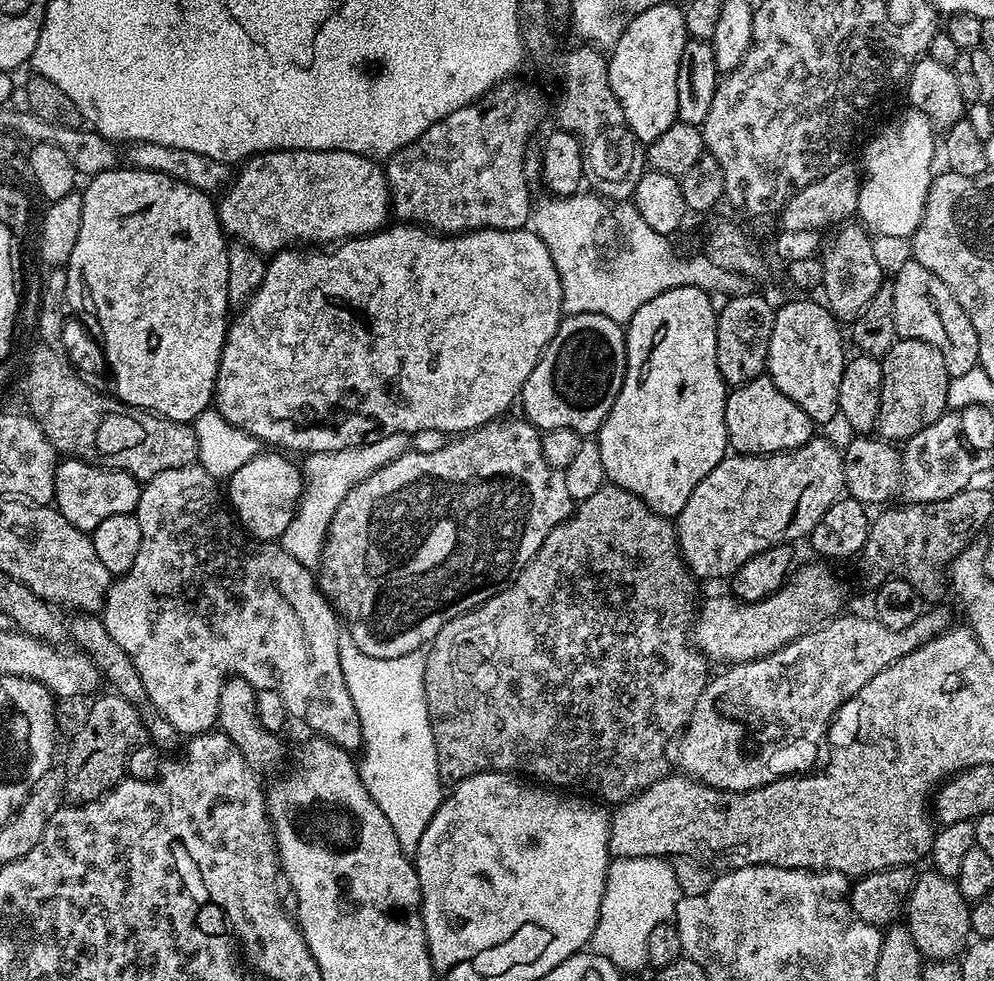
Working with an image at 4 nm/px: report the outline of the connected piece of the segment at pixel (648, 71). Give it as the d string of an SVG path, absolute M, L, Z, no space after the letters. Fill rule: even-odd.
M662 2L658 6L650 6L650 10L642 10L631 17L632 21L623 25L622 31L611 45L607 57L610 90L614 90L614 98L618 98L622 114L626 114L626 122L641 145L653 144L670 126L678 120L678 62L682 62L682 50L690 39L684 21L684 9L678 3Z

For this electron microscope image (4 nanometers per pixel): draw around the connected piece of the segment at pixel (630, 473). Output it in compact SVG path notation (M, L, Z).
M691 284L690 286L671 288L654 298L650 298L650 302L646 302L646 306L642 306L632 315L624 334L626 370L624 371L622 390L618 390L618 398L614 398L614 406L609 410L598 433L605 477L622 490L630 490L635 496L642 498L642 502L646 502L646 506L650 506L659 516L669 518L679 516L686 506L686 498L690 498L690 494L694 494L694 486L698 486L698 482L702 482L702 478L706 478L706 474L710 474L710 470L714 470L714 466L718 466L718 462L722 462L729 451L726 418L724 417L728 392L722 374L718 370L718 358L716 357L716 318L718 312L714 304L712 308L712 303L714 300L709 293L695 288Z

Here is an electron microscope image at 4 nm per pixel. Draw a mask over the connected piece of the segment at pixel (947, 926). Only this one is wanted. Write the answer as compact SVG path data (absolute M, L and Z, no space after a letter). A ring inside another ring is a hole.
M934 870L927 871L917 875L916 884L908 895L906 923L921 956L929 961L950 960L963 953L973 935L970 904L962 898L955 880L942 878L942 874Z

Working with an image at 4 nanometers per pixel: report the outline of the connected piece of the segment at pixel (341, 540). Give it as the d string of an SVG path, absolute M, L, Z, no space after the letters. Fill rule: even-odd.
M497 418L488 421L486 436L481 428L474 428L470 432L457 435L453 442L445 442L442 450L433 452L405 451L404 455L396 460L391 460L386 466L382 466L376 472L371 472L365 480L355 484L342 498L338 510L328 527L328 536L324 539L324 553L320 555L318 565L318 583L325 596L328 597L333 608L342 617L346 625L347 635L352 637L353 642L366 654L374 658L398 658L411 652L420 652L442 630L446 622L450 622L463 612L471 612L473 608L485 604L491 596L496 595L501 588L516 579L516 575L528 565L538 554L546 534L554 530L567 516L574 511L574 501L570 490L566 490L566 478L559 468L552 468L542 458L540 449L541 429L528 423L527 419L508 420L509 418ZM534 498L534 522L524 524L510 524L502 522L502 510L528 510L530 502Z

